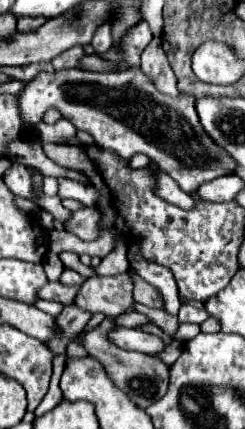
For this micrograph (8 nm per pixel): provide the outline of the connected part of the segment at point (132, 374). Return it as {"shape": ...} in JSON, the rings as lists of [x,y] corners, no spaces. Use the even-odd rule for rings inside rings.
{"shape":[[[106,317],[94,331],[86,333],[82,343],[88,351],[90,357],[98,357],[98,361],[102,361],[104,369],[108,369],[108,375],[116,381],[116,387],[122,389],[136,405],[140,407],[150,407],[154,401],[158,401],[160,397],[164,397],[166,389],[168,389],[168,381],[170,381],[170,367],[166,363],[162,363],[158,357],[150,357],[150,355],[142,355],[142,353],[130,353],[124,349],[116,349],[116,345],[112,345],[108,339],[104,339],[104,333],[108,329],[114,327],[112,317]]]}

